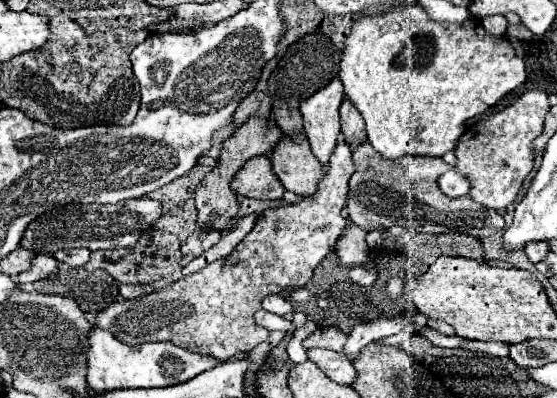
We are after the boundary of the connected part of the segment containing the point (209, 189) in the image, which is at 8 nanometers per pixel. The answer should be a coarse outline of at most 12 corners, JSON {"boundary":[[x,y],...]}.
{"boundary":[[250,116],[222,142],[196,186],[198,224],[224,230],[236,218],[234,172],[270,154],[282,130]]}

